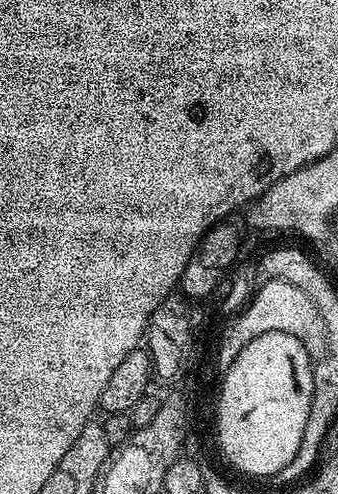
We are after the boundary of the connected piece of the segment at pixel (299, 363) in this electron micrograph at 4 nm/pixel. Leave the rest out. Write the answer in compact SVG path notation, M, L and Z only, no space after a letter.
M268 332L267 334L259 334L259 338L255 338L251 342L247 342L247 346L243 346L243 350L239 350L239 354L233 359L228 369L226 369L219 380L219 395L215 400L215 431L216 443L221 443L221 452L234 464L238 473L247 470L253 472L278 472L283 470L283 466L287 466L287 462L291 462L291 458L295 458L295 454L299 450L299 442L303 438L303 430L307 426L307 418L311 410L311 402L313 401L313 367L310 364L310 357L307 350L301 345L291 334L283 334L282 332Z

